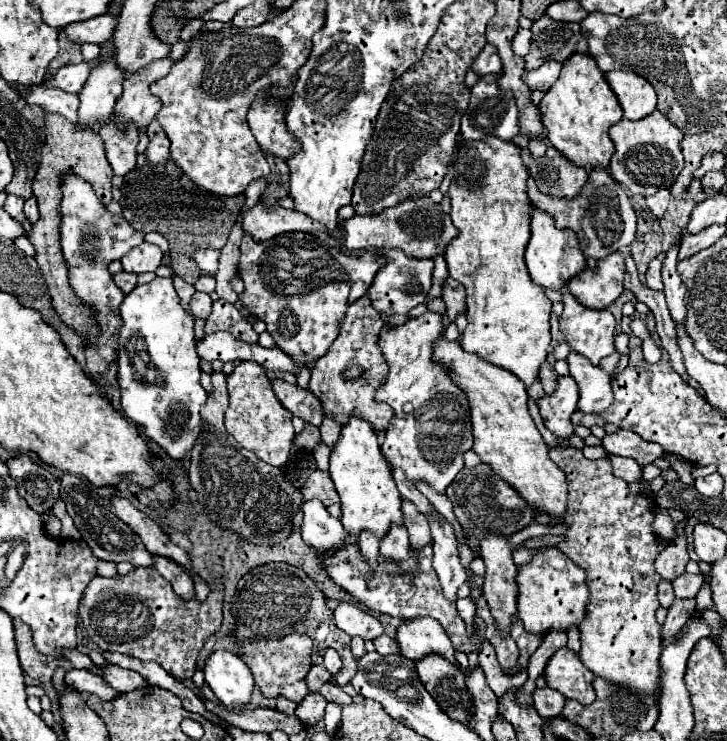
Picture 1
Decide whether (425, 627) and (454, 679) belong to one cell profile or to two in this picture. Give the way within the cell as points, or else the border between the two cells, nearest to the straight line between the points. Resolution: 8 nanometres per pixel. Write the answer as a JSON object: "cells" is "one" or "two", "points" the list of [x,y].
{"cells":"two","points":[[416,662],[425,655],[430,654],[430,652],[435,652],[450,659],[451,663],[458,666]]}

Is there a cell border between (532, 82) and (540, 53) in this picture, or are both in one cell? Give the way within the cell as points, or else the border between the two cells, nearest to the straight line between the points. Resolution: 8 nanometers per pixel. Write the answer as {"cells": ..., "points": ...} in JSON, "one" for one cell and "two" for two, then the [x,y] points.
{"cells":"two","points":[[524,70],[535,70],[537,67],[541,67],[543,63],[552,60],[562,64]]}

